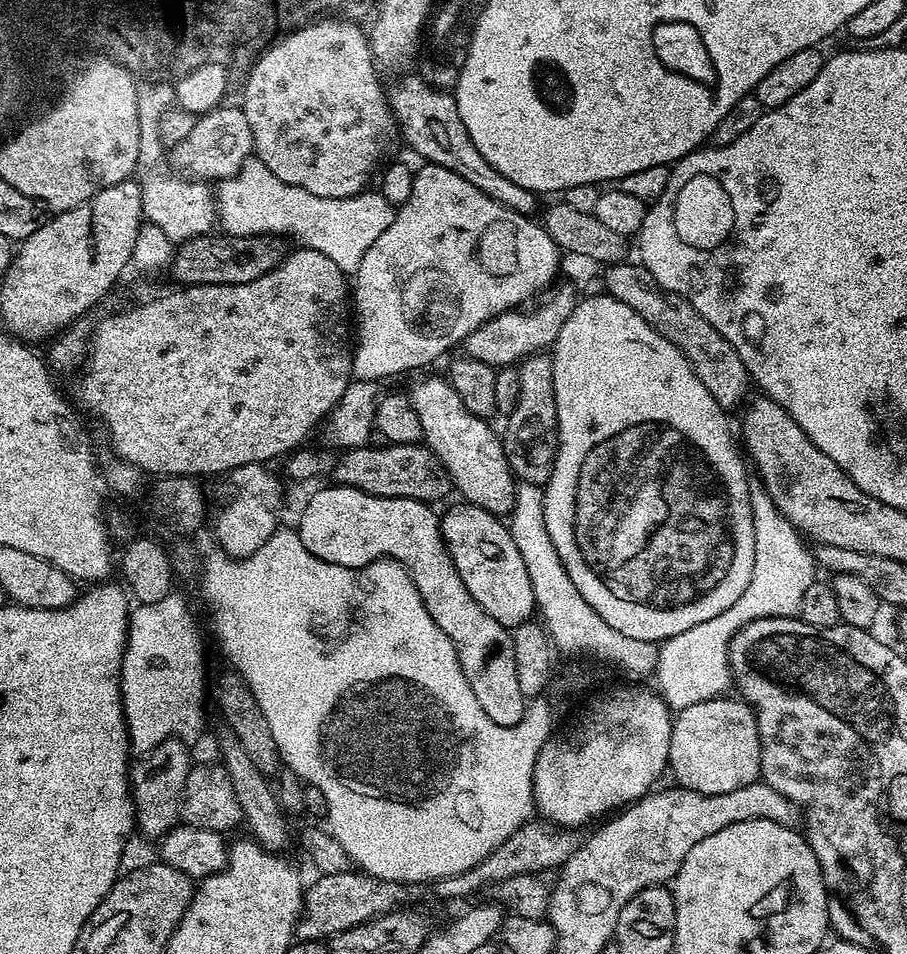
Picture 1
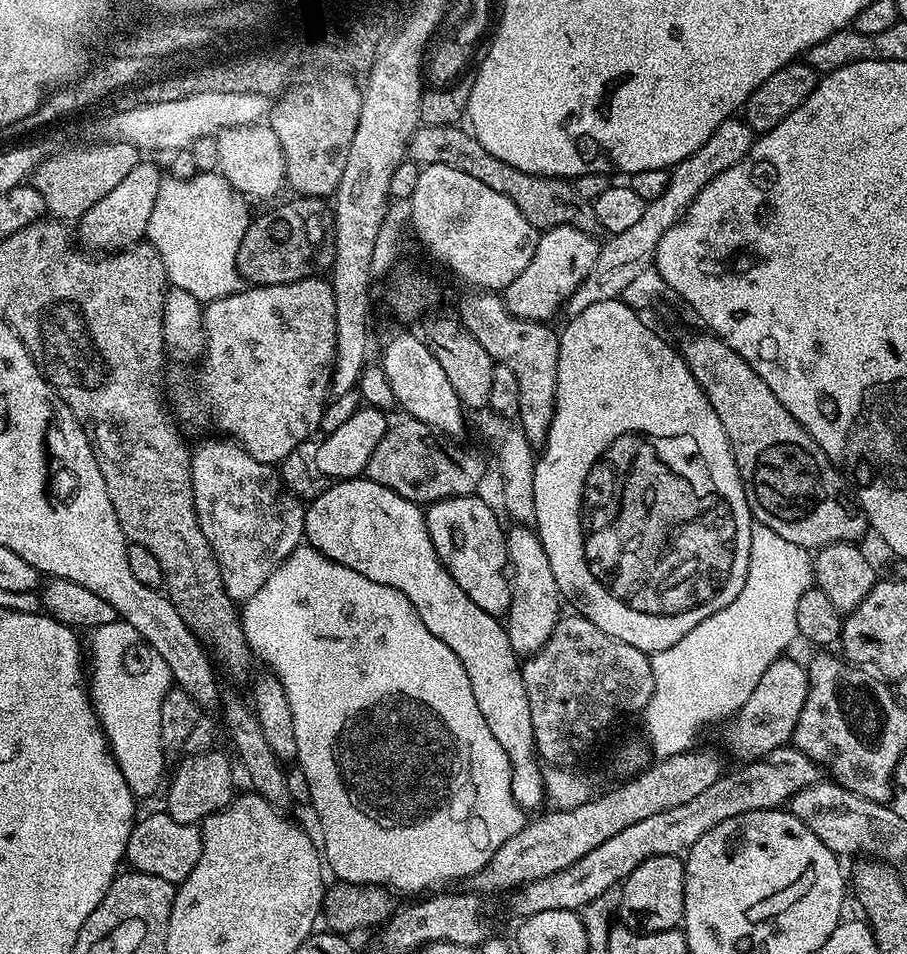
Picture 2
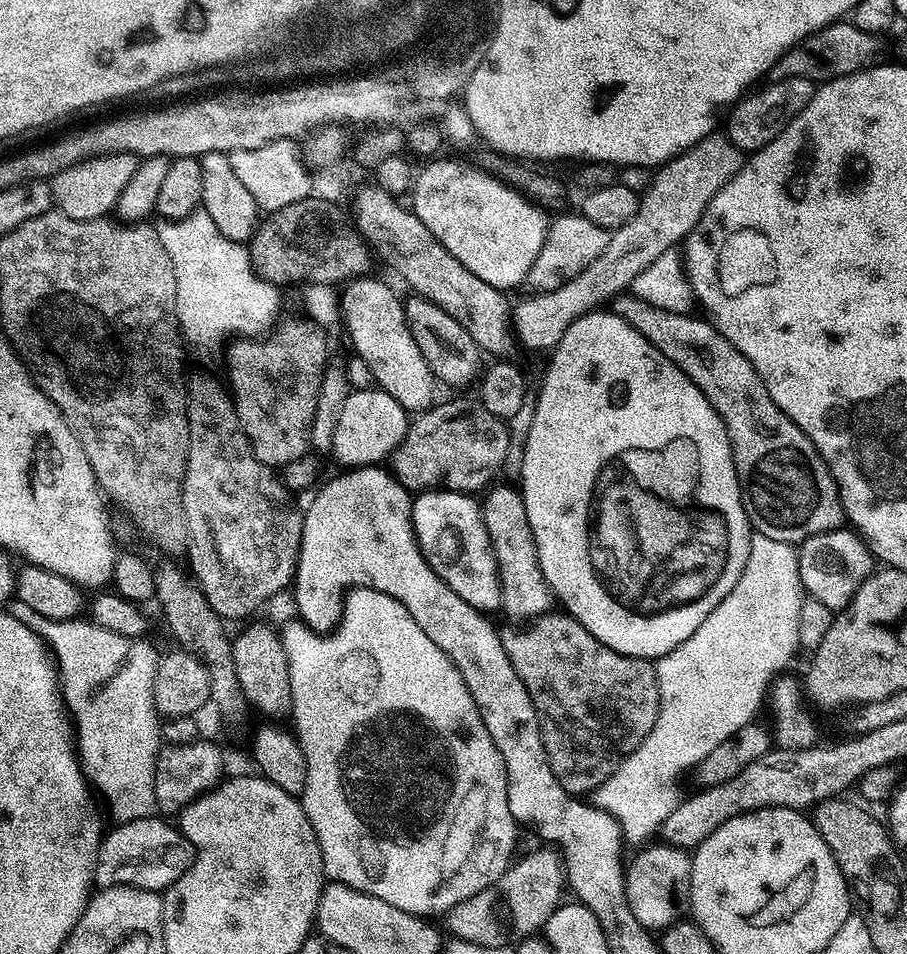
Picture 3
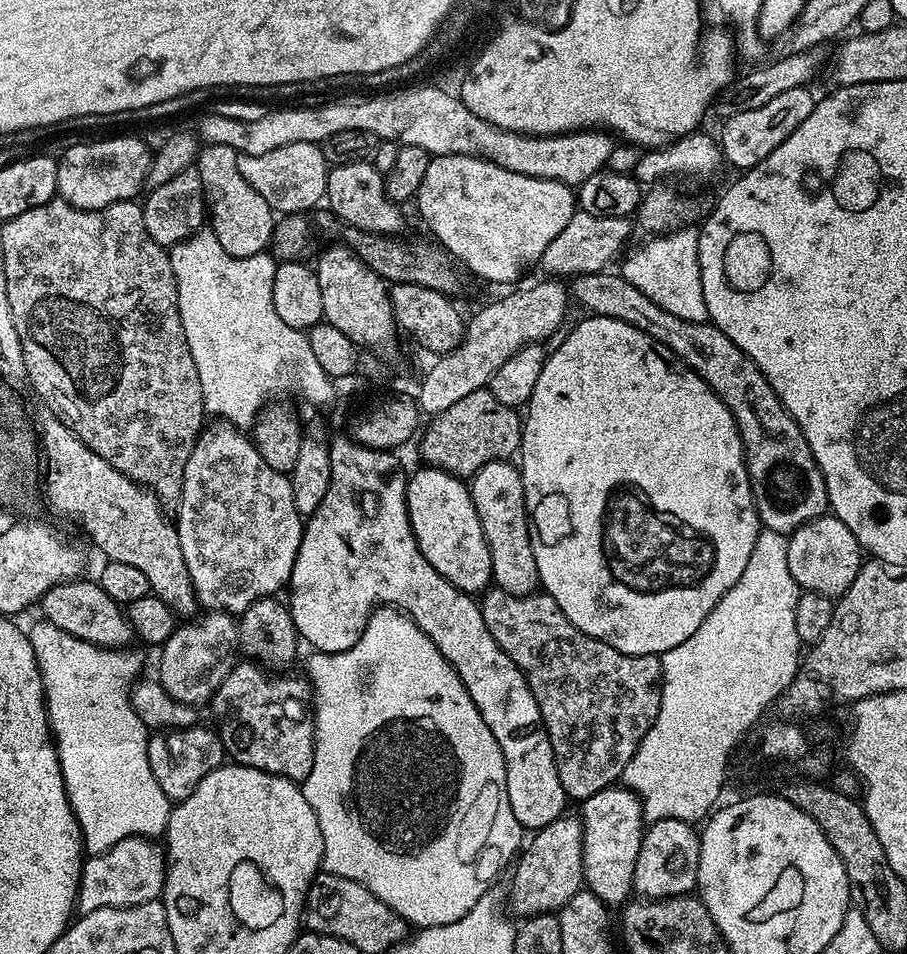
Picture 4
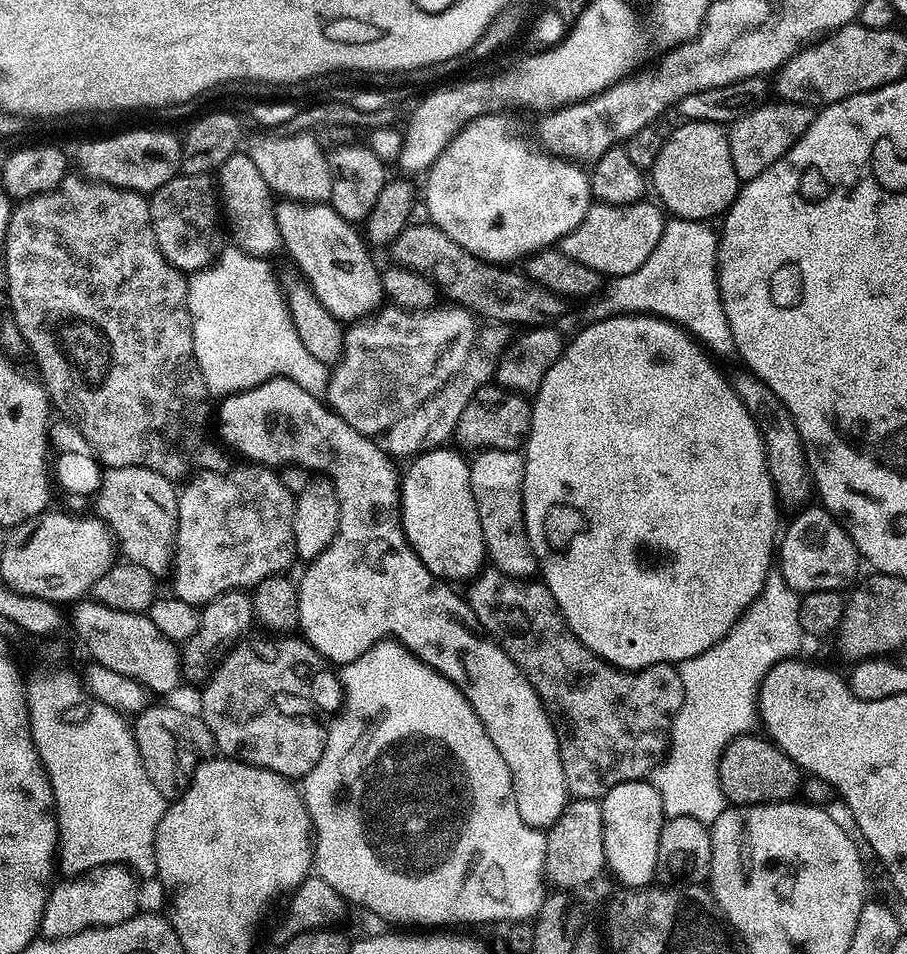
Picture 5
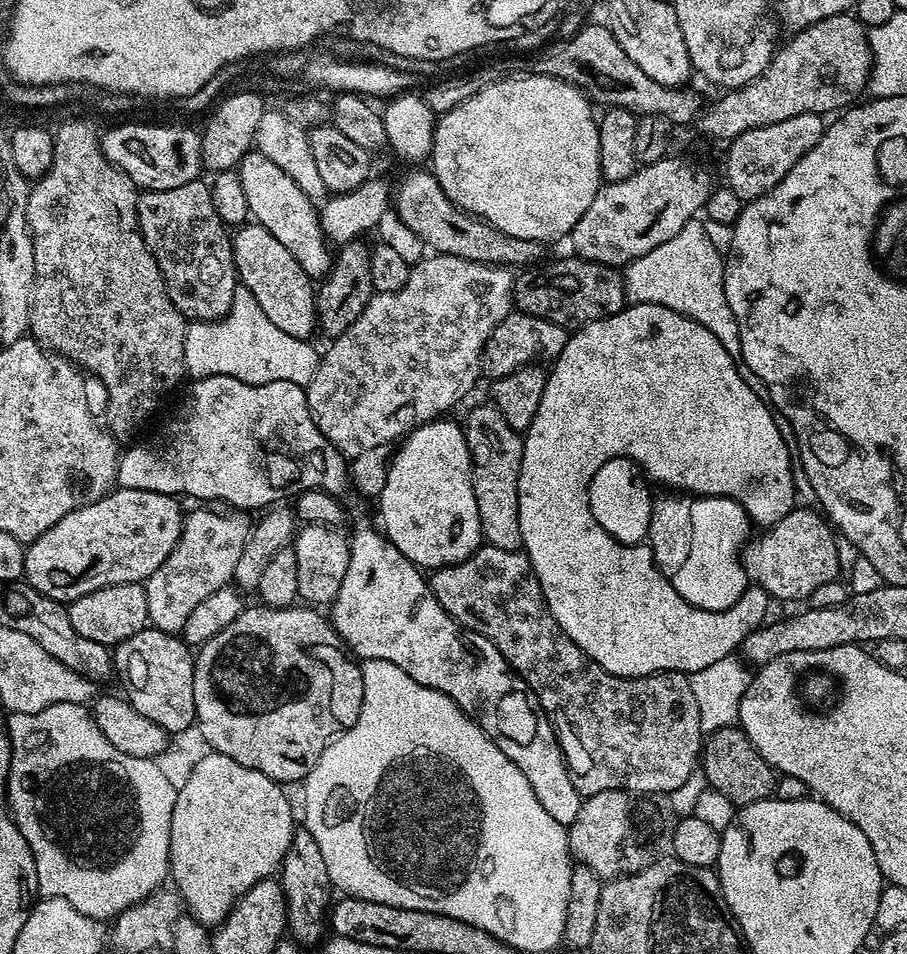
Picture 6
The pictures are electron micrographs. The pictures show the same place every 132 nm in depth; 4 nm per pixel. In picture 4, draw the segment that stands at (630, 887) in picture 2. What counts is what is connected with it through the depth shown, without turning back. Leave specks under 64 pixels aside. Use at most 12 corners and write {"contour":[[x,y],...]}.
{"contour":[[660,820],[644,833],[634,862],[637,897],[689,895],[700,832]]}

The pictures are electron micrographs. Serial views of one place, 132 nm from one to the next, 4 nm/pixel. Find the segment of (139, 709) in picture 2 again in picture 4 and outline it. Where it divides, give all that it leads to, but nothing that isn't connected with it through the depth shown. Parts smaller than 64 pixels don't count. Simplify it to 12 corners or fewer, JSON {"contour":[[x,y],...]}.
{"contour":[[27,629],[83,851],[163,837],[139,654]]}

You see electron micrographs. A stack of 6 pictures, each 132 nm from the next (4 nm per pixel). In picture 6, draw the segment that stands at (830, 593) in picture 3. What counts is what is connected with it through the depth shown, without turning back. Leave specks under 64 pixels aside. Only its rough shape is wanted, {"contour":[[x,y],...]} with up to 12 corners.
{"contour":[[793,508],[745,572],[769,597],[804,602],[841,575],[837,533]]}

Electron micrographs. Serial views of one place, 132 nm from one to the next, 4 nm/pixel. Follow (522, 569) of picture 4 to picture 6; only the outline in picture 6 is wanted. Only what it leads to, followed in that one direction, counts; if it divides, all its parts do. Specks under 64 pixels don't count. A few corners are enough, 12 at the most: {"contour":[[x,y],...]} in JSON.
{"contour":[[491,402],[462,427],[480,535],[524,547],[518,478],[524,436]]}

